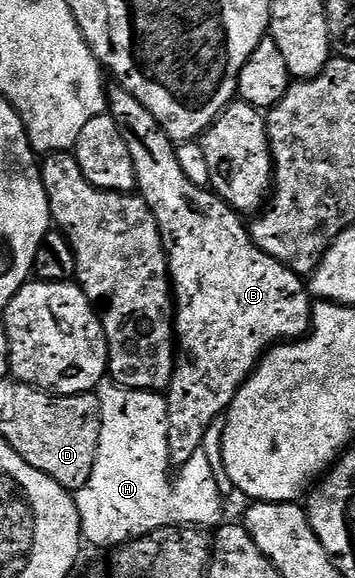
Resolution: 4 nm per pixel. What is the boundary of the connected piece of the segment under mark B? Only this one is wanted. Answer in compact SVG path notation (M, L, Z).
M113 88L108 94L108 104L110 106L110 116L114 123L122 131L122 139L126 139L126 147L130 147L130 155L134 159L134 171L136 172L136 189L139 196L143 197L145 203L150 207L154 219L158 223L158 231L162 235L164 249L168 253L168 276L172 279L174 290L174 304L176 306L176 366L171 383L168 384L166 396L168 398L168 460L173 466L182 467L194 459L196 453L201 452L203 439L206 438L206 431L214 423L214 419L225 416L226 410L231 406L232 400L238 395L238 391L248 381L248 376L254 372L260 363L260 358L277 343L285 341L295 341L307 334L312 328L312 307L313 298L310 296L309 286L305 278L294 272L290 267L286 267L278 259L274 259L262 251L252 242L252 234L247 224L243 225L241 214L237 213L232 206L223 201L218 194L212 192L211 188L190 183L186 171L182 171L180 160L176 154L177 146L168 138L166 131L150 115L134 95L130 95L124 89Z

